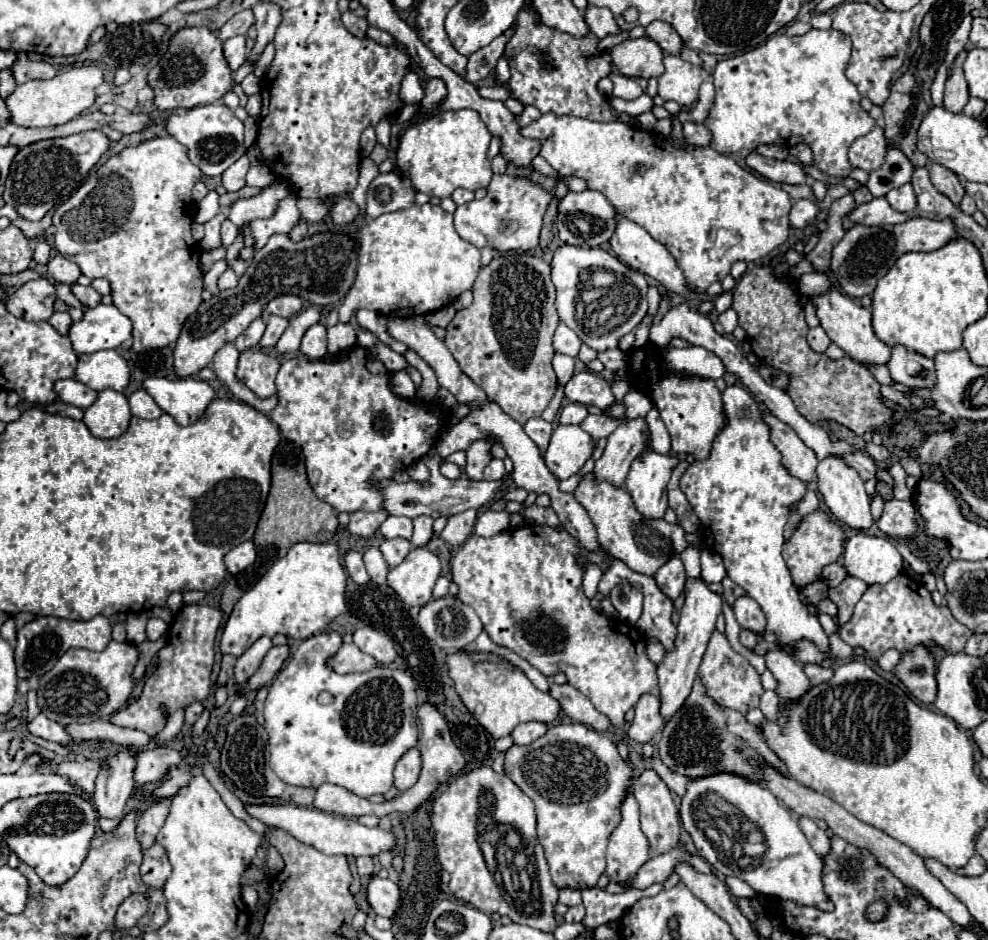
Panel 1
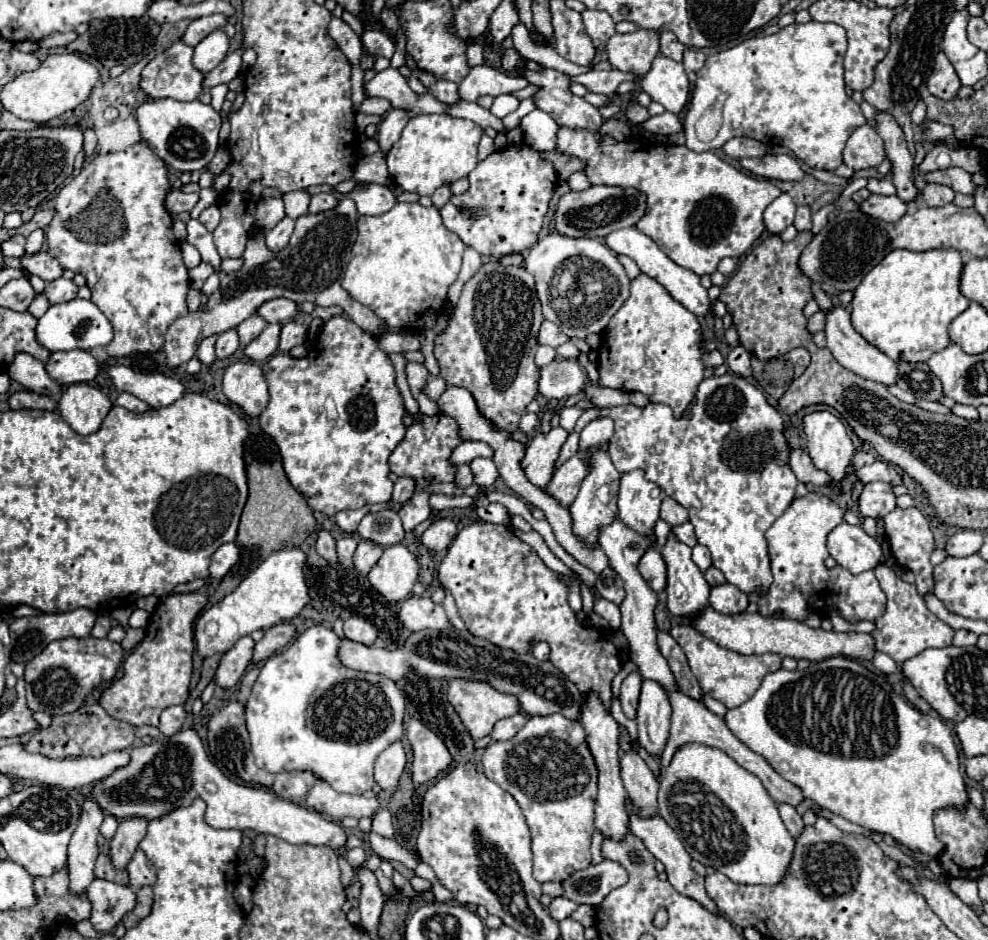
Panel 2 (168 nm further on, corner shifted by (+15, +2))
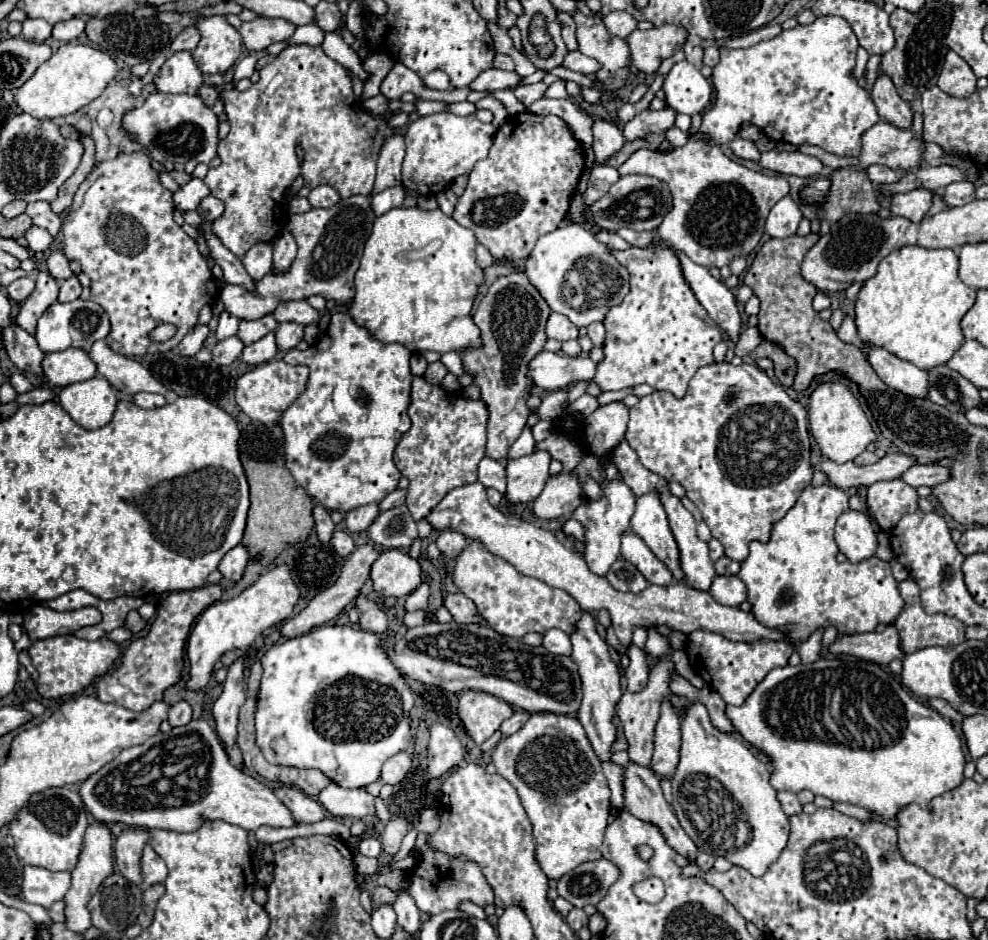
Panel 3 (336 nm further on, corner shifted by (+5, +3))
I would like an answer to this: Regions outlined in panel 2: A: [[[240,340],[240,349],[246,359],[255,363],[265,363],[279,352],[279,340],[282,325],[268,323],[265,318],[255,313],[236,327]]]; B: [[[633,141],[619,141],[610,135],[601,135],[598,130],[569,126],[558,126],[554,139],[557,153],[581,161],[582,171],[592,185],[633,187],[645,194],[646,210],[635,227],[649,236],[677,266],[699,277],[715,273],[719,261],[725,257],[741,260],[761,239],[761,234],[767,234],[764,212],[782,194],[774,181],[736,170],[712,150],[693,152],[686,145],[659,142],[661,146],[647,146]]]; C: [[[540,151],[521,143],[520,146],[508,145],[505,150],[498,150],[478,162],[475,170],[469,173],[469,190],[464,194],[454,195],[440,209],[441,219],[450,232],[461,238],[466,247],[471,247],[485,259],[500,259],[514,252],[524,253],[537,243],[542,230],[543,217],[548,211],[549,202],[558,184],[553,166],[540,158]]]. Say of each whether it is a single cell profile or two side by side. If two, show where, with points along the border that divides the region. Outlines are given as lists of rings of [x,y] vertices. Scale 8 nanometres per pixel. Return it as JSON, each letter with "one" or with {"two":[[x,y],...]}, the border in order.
{"A":{"two":[[268,323],[260,334],[241,349]]},"B":"one","C":"one"}

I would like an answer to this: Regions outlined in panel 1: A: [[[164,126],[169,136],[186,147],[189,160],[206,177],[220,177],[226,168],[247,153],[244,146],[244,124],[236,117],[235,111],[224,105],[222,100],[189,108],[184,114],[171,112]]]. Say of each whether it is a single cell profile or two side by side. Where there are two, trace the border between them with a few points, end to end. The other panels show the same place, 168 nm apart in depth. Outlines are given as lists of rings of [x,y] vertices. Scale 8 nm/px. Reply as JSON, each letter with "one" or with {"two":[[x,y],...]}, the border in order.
{"A":"one"}

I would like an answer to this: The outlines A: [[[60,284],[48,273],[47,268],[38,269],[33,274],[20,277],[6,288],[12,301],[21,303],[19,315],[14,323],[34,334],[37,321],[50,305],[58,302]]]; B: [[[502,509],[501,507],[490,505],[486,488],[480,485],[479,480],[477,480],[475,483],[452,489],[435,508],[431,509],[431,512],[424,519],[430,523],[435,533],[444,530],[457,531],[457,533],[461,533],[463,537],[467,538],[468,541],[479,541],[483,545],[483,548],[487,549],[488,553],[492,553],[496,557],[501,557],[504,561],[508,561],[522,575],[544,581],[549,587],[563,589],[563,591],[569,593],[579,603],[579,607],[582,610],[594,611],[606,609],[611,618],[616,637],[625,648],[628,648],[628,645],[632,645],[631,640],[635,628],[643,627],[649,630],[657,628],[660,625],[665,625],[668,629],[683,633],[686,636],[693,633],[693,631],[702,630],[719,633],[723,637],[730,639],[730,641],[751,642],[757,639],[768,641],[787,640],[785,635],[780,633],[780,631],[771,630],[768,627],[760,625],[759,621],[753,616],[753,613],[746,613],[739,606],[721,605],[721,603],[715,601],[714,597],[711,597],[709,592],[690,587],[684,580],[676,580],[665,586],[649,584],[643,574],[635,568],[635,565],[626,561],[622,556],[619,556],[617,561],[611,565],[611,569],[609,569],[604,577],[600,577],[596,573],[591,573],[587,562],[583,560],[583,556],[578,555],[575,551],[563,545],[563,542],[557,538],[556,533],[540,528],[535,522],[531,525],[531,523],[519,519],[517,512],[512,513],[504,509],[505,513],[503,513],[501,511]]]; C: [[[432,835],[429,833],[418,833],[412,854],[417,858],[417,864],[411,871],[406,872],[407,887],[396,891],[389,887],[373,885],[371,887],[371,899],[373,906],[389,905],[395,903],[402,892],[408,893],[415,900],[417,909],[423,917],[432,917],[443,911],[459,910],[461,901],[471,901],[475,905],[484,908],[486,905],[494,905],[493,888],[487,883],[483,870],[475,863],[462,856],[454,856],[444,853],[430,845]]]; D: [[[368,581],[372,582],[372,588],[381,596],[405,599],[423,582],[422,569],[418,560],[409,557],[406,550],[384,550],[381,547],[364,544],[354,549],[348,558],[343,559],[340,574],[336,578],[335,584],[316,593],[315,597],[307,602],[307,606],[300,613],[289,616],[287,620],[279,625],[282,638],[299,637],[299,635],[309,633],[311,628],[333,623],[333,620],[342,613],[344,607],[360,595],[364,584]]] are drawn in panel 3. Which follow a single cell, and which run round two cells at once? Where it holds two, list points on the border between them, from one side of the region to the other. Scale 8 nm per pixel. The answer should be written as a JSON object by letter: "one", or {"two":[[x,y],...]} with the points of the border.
{"A":{"two":[[34,274],[34,288],[21,303]]},"B":{"two":[[604,576],[614,588],[621,591],[639,592],[649,585]]},"C":"one","D":{"two":[[381,549],[370,565],[369,580]]}}

